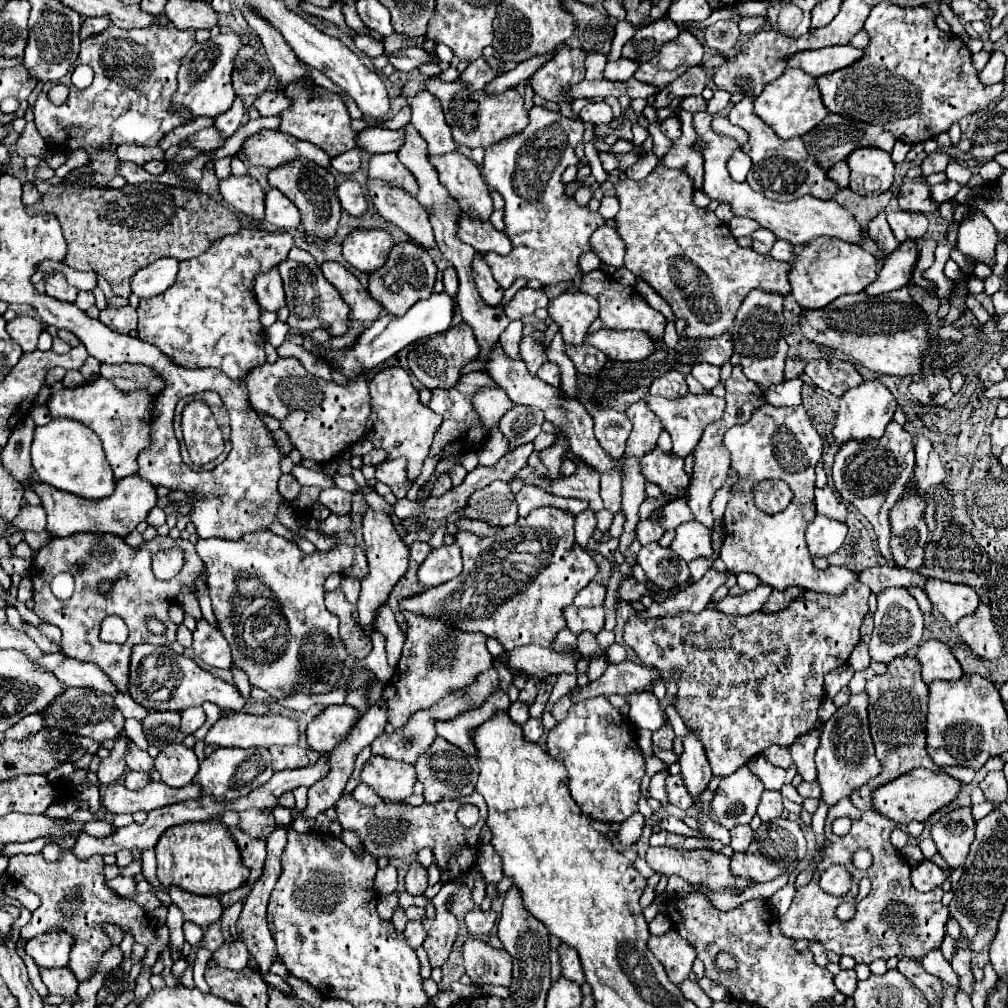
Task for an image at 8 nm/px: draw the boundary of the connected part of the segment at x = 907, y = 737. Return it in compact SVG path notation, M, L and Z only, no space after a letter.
M898 657L888 665L884 675L876 675L866 683L864 693L870 699L868 707L868 721L870 721L870 735L882 763L882 773L870 779L864 787L860 787L850 801L858 809L874 809L872 805L872 791L898 779L900 775L916 769L926 767L930 771L940 771L940 767L930 759L926 753L926 703L928 703L928 685L920 677L920 663L914 657Z

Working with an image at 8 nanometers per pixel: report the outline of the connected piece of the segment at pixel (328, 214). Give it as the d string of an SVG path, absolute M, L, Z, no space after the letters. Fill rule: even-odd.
M294 159L294 163L284 163L282 167L272 169L268 173L268 183L270 187L280 189L300 209L306 235L314 235L318 241L334 237L340 215L342 215L342 207L338 203L334 175L328 169L318 167L316 163L310 163L308 159Z

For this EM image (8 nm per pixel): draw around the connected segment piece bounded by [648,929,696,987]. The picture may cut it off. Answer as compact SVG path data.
M672 929L662 937L652 937L648 941L648 949L664 965L668 979L678 983L678 987L692 973L692 963L696 959L696 953L690 947L690 943L678 935L678 931Z

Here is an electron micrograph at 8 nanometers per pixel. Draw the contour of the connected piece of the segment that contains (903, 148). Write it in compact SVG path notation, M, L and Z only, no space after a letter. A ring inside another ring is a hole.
M897 140L891 151L892 161L895 164L902 163L911 148L912 146L910 144Z

